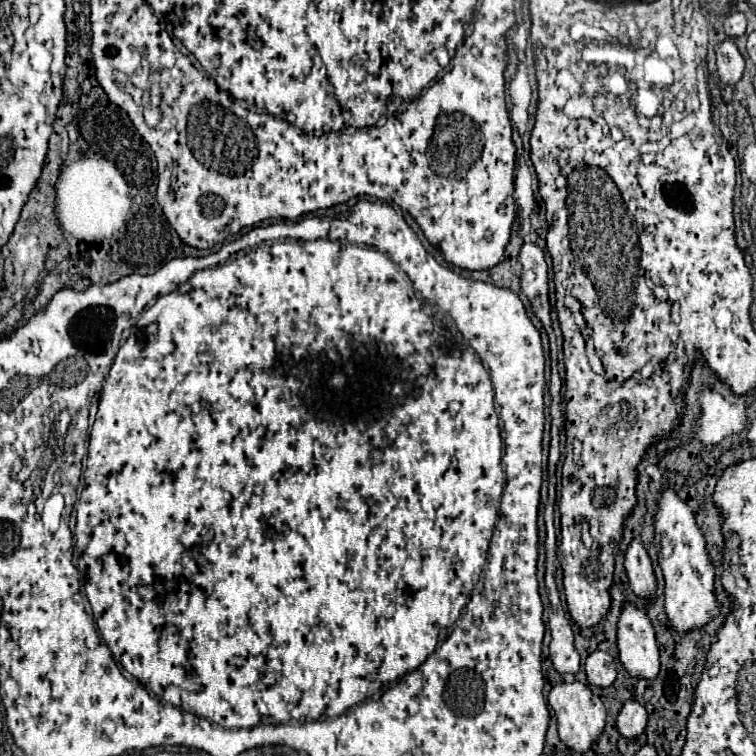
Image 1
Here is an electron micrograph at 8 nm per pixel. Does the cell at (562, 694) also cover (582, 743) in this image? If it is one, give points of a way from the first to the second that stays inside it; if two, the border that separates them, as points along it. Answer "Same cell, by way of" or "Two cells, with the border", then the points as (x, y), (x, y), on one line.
Same cell, by way of (572, 719)

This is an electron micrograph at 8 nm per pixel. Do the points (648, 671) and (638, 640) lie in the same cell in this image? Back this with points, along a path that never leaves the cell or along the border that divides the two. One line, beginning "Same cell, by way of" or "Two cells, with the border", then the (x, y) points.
Same cell, by way of (644, 661)

